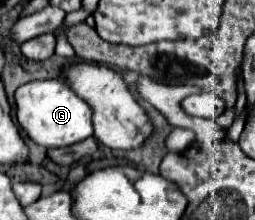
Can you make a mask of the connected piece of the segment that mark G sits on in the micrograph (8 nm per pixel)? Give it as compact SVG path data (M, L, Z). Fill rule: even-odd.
M34 80L16 90L16 118L24 132L40 146L62 148L92 136L92 106L88 106L64 80Z

